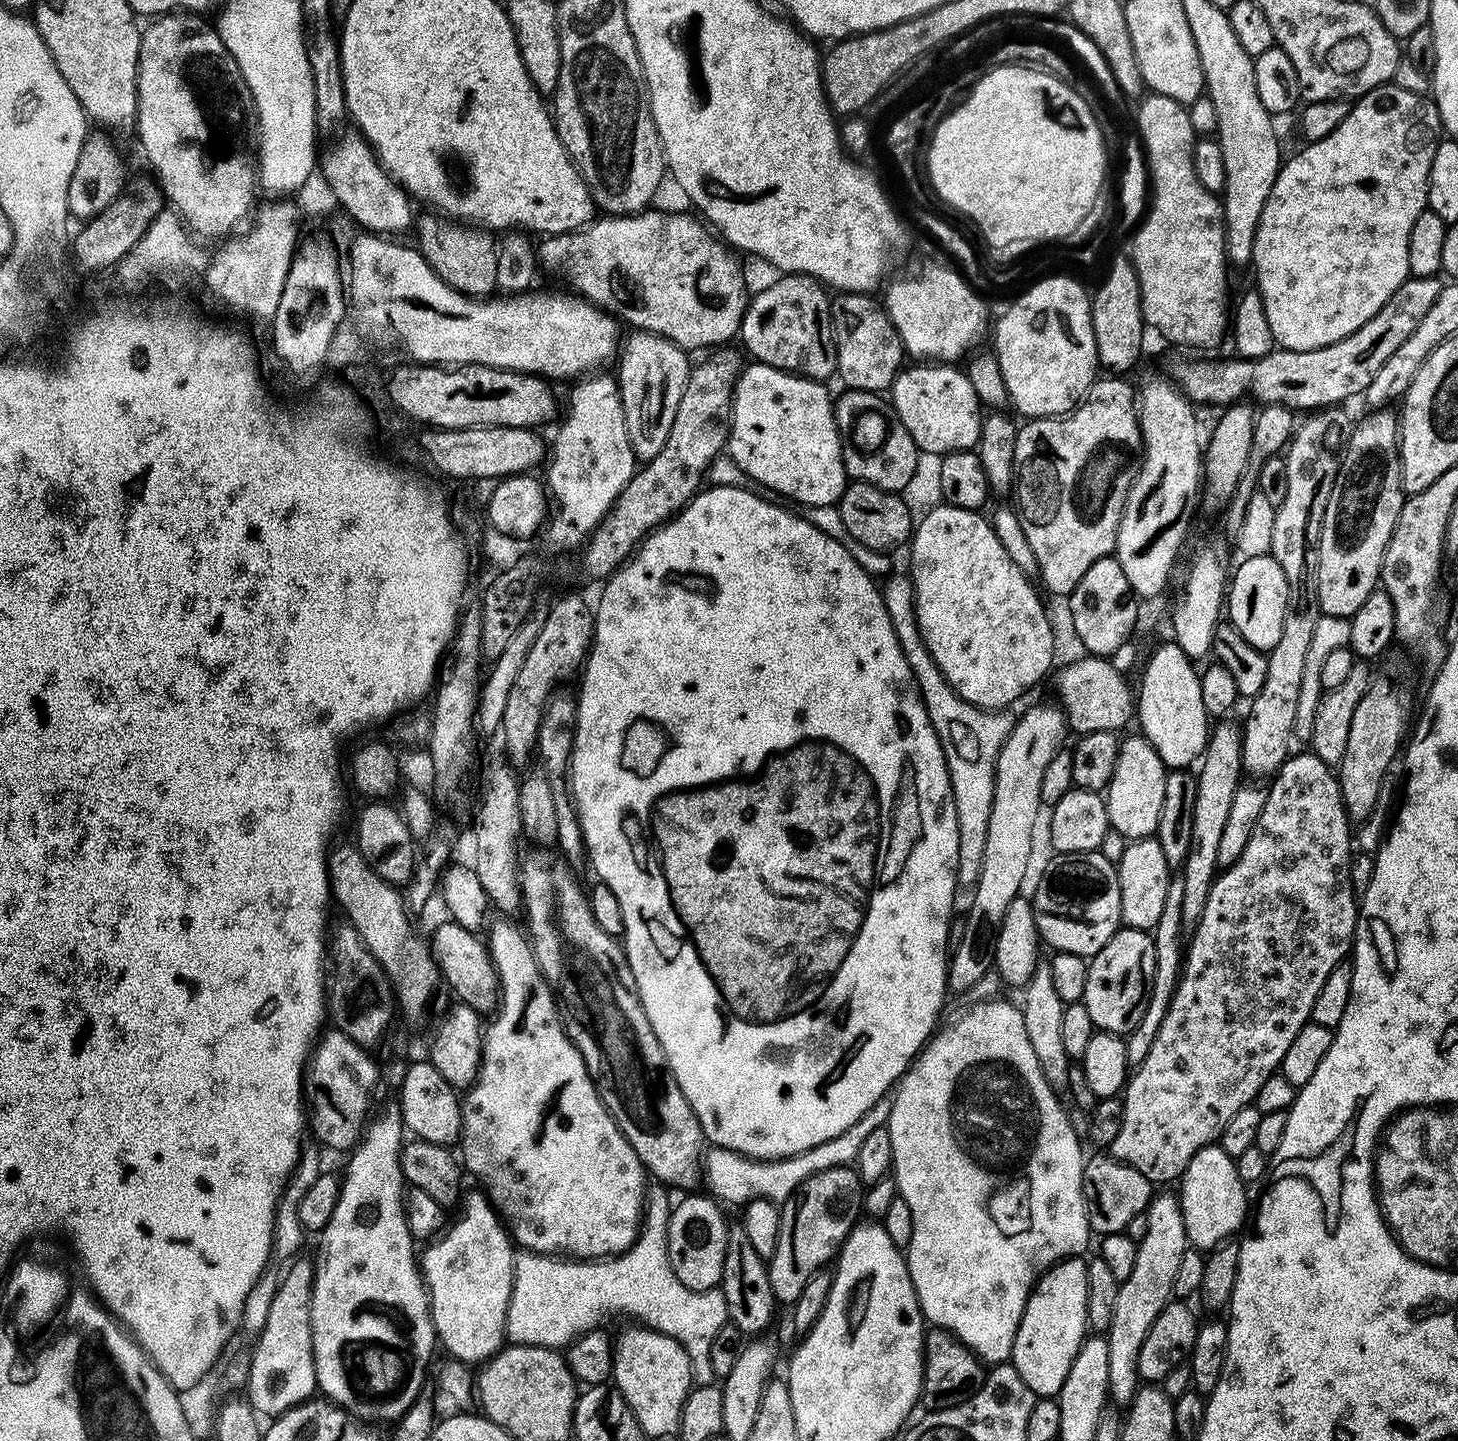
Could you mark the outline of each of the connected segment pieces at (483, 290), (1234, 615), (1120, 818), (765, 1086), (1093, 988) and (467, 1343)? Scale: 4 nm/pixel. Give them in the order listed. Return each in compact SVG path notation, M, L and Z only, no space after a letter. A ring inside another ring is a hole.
M432 214L415 221L416 246L424 259L440 278L452 289L470 298L489 297L496 289L498 246L489 231L476 226L448 226L439 228L437 217Z
M1246 556L1239 561L1236 573L1230 576L1226 588L1226 616L1233 628L1262 653L1269 653L1282 638L1282 622L1286 619L1288 583L1282 566L1271 556Z
M1142 734L1124 736L1120 741L1118 762L1106 789L1108 823L1111 831L1125 836L1125 841L1146 840L1155 837L1156 827L1162 818L1162 798L1166 798L1166 778L1162 758Z
M708 486L708 489L706 489L706 488L707 488L707 487L705 487L705 488L704 488L704 489L703 489L703 490L700 490L700 491L698 491L698 492L697 492L697 493L696 493L696 495L695 495L695 496L694 496L694 497L692 497L692 500L691 500L691 501L689 501L689 503L688 503L688 504L687 504L687 505L685 505L685 507L684 507L684 508L683 508L683 509L681 509L681 510L680 510L680 511L679 511L679 512L677 512L677 513L676 513L676 515L675 515L675 516L673 516L673 517L672 517L672 519L671 519L671 520L669 520L669 521L668 521L668 523L667 523L667 524L665 524L665 525L663 525L663 526L661 526L661 527L659 527L659 528L657 528L657 529L656 529L656 531L654 531L654 532L649 532L649 534L648 534L648 536L647 536L647 538L646 538L646 539L644 539L644 540L643 540L643 541L642 541L642 543L640 543L640 547L639 547L639 548L637 548L637 549L636 549L636 551L635 551L635 552L633 552L633 553L632 553L632 555L631 555L631 556L629 556L629 557L628 557L628 559L627 559L627 560L625 560L625 561L624 561L624 563L623 563L623 564L621 564L621 565L620 565L620 567L619 567L619 568L617 568L617 569L616 569L616 571L615 571L615 572L613 572L613 573L612 573L612 575L611 575L611 576L609 576L609 577L607 577L607 580L606 580L606 583L605 583L605 584L608 584L608 585L606 585L606 586L605 586L605 588L604 588L604 593L602 593L602 594L601 594L601 596L600 596L600 605L599 605L599 604L598 604L598 603L597 603L597 604L596 604L596 605L595 605L595 608L594 608L594 615L595 615L595 618L596 618L596 635L595 635L595 637L594 637L594 639L593 639L593 642L592 642L592 647L591 647L591 649L590 649L590 651L589 651L589 653L588 653L588 658L587 658L587 660L585 660L585 661L584 661L584 663L583 663L583 665L582 665L582 671L581 671L581 672L580 672L580 673L579 673L579 676L578 676L578 681L579 681L579 680L580 680L580 694L579 694L579 690L578 690L578 703L577 703L577 706L576 706L576 723L575 723L575 729L574 729L574 733L575 733L575 751L576 751L576 752L577 752L577 753L580 753L580 752L588 752L588 751L590 751L590 750L591 750L591 748L597 748L597 750L598 750L598 751L600 751L600 752L601 752L601 754L602 754L602 755L604 755L604 756L600 756L600 757L598 757L598 758L597 758L597 760L596 760L596 764L597 764L597 766L598 766L598 767L600 767L600 772L596 772L596 773L594 773L594 774L593 774L593 776L576 776L576 775L573 775L573 776L572 776L572 777L571 777L571 780L570 780L570 783L571 783L571 794L572 794L572 801L573 801L573 803L574 803L574 804L575 804L575 805L576 805L576 812L577 812L577 818L579 818L579 819L580 819L580 824L581 824L581 834L582 834L582 835L583 835L583 836L584 836L584 846L585 846L585 847L586 847L586 848L587 848L587 859L588 859L588 860L589 860L589 861L590 861L590 868L591 868L591 870L592 870L592 868L593 868L593 870L594 870L594 871L596 871L596 872L597 872L597 874L598 874L598 875L600 875L600 880L601 880L601 882L602 882L602 883L604 883L604 884L605 884L605 886L606 886L606 887L608 887L608 888L609 888L609 890L610 890L610 891L612 891L612 896L613 896L613 898L614 898L614 899L616 899L616 904L617 904L617 906L618 906L618 907L620 907L620 920L621 920L621 922L622 922L622 923L624 923L624 952L625 952L625 954L626 954L626 955L628 955L628 968L629 968L629 970L630 970L630 971L632 971L632 980L633 980L633 981L632 981L632 980L631 980L631 983L632 983L632 984L633 984L633 985L634 985L634 991L635 991L635 993L636 993L636 995L637 995L637 996L639 996L639 997L640 997L640 1004L641 1004L641 1006L643 1006L643 1008L644 1008L644 1013L645 1013L645 1014L646 1014L646 1018L647 1018L647 1019L648 1019L648 1021L649 1021L649 1022L650 1022L650 1026L651 1026L651 1027L652 1027L652 1029L653 1029L653 1030L654 1030L654 1034L655 1034L655 1035L656 1035L656 1037L657 1037L657 1038L658 1038L658 1042L659 1042L659 1043L660 1043L660 1045L661 1045L661 1046L662 1046L662 1050L663 1050L663 1051L664 1051L664 1053L665 1053L665 1054L666 1054L666 1058L667 1058L667 1059L668 1059L668 1065L669 1065L669 1066L670 1066L670 1070L671 1070L671 1071L672 1071L672 1073L673 1073L673 1074L674 1074L674 1078L675 1078L675 1079L676 1079L676 1081L677 1081L677 1082L678 1082L678 1086L679 1086L679 1087L680 1087L680 1089L681 1089L681 1090L682 1090L682 1094L683 1094L683 1095L684 1095L684 1097L685 1097L685 1098L686 1098L686 1102L690 1102L690 1106L691 1106L691 1107L692 1107L692 1109L693 1109L693 1110L694 1110L694 1114L695 1114L695 1115L696 1115L696 1117L697 1117L697 1118L698 1118L698 1122L699 1122L699 1123L700 1123L700 1128L701 1128L701 1130L703 1130L703 1132L704 1132L704 1135L705 1135L705 1137L707 1137L707 1139L708 1139L708 1140L709 1140L709 1141L711 1141L711 1143L712 1143L712 1144L713 1144L713 1145L716 1145L716 1146L718 1146L718 1147L720 1147L720 1148L728 1148L728 1149L730 1149L730 1150L731 1150L731 1151L734 1151L734 1152L737 1152L737 1153L740 1153L740 1155L742 1155L742 1156L745 1156L745 1157L751 1157L751 1158L759 1158L759 1159L760 1159L760 1160L762 1160L762 1161L774 1161L774 1160L778 1160L778 1159L781 1159L781 1158L783 1158L783 1157L789 1157L789 1156L794 1156L794 1155L796 1155L796 1154L797 1154L797 1153L802 1153L802 1152L805 1152L805 1151L807 1151L807 1150L808 1150L808 1149L809 1149L809 1148L814 1148L814 1147L816 1147L816 1146L818 1146L818 1145L819 1145L819 1144L822 1144L822 1143L826 1143L826 1142L827 1142L827 1140L830 1140L830 1139L836 1139L836 1138L838 1138L838 1136L839 1136L839 1135L840 1135L840 1134L842 1134L842 1132L843 1132L843 1131L846 1131L846 1130L848 1130L848 1129L850 1129L850 1126L853 1126L853 1124L854 1124L854 1122L858 1122L858 1120L859 1120L859 1119L860 1119L860 1118L862 1118L862 1116L863 1116L863 1115L864 1115L864 1114L866 1114L866 1112L867 1112L867 1111L868 1111L868 1110L870 1110L870 1108L871 1108L871 1107L872 1107L872 1106L874 1106L874 1104L875 1104L875 1103L876 1103L876 1102L878 1102L878 1100L879 1100L879 1099L880 1099L880 1098L882 1098L882 1097L883 1097L883 1096L887 1096L887 1095L889 1095L889 1093L891 1093L891 1092L892 1092L892 1091L893 1091L893 1088L894 1088L894 1085L895 1085L895 1084L896 1084L896 1083L897 1083L897 1081L899 1081L899 1080L900 1080L900 1079L901 1079L901 1077L903 1077L903 1075L904 1075L904 1073L905 1073L905 1072L907 1072L907 1071L908 1071L908 1069L909 1069L909 1068L911 1068L911 1067L912 1067L912 1065L913 1065L913 1063L914 1063L914 1061L915 1061L915 1059L916 1059L916 1057L917 1057L917 1056L919 1056L919 1055L920 1055L920 1053L921 1053L921 1051L922 1051L922 1049L923 1049L923 1047L924 1047L924 1045L925 1045L925 1044L927 1044L927 1043L928 1043L928 1041L929 1041L929 1039L930 1039L930 1037L931 1037L931 1036L932 1036L932 1035L933 1035L933 1033L935 1033L935 1032L936 1032L936 1031L937 1031L937 1028L938 1028L938 1025L936 1025L936 1019L938 1019L938 1018L939 1018L939 1016L940 1016L940 1011L942 1011L942 1010L943 1010L943 1008L944 1008L944 996L945 996L945 997L946 997L946 993L947 993L947 992L948 992L948 961L949 961L949 959L950 959L950 952L949 952L949 948L950 948L950 940L949 940L949 944L948 944L948 927L950 927L950 926L951 926L951 924L952 924L952 903L954 903L954 902L955 902L955 900L956 900L956 888L957 888L957 889L958 889L958 877L957 877L957 875L956 875L956 867L957 867L957 866L958 866L958 862L959 862L959 861L960 861L960 859L959 859L959 858L958 858L958 818L957 818L957 817L956 817L956 807L955 807L955 806L954 806L954 794L953 794L953 793L952 793L952 783L951 783L951 782L950 782L950 774L949 774L949 773L948 773L948 763L947 763L947 762L946 762L946 758L945 758L945 757L944 757L944 751L943 751L943 750L942 750L942 746L941 746L941 745L940 745L940 739L939 739L939 738L938 738L938 734L937 734L937 733L936 733L936 731L935 731L935 730L934 730L934 726L933 726L933 725L932 725L932 723L931 723L931 722L930 722L930 718L929 718L929 717L928 717L928 715L927 715L927 714L926 714L926 710L925 710L925 709L924 709L924 699L922 699L922 698L921 698L921 696L920 696L920 692L919 692L919 691L918 691L918 689L916 689L916 679L914 679L914 678L913 678L913 676L912 676L912 668L911 668L911 667L910 667L910 666L909 666L909 664L908 664L908 663L907 663L907 662L906 662L906 654L905 654L905 653L904 653L904 651L903 651L903 650L902 650L902 646L898 646L898 638L897 638L897 637L896 637L896 635L895 635L895 634L894 634L894 626L893 626L893 625L892 625L892 623L891 623L891 622L890 622L890 614L886 614L886 606L885 606L885 605L884 605L884 598L883 598L883 595L882 595L882 592L881 592L881 589L880 589L880 588L879 588L879 587L878 587L878 584L877 584L877 581L876 581L876 580L875 580L875 579L873 579L873 577L871 577L871 576L869 576L869 575L868 575L868 574L867 574L867 573L865 573L865 572L864 572L864 571L863 571L863 569L861 569L861 568L860 568L860 566L859 566L859 564L858 564L858 562L856 562L856 561L855 561L855 560L854 560L854 558L852 558L852 557L851 557L851 556L850 556L850 554L848 554L848 553L847 553L847 552L846 552L846 550L844 550L844 549L843 549L843 546L842 546L842 545L840 545L840 544L839 544L839 543L838 543L838 542L836 542L836 541L835 541L835 540L834 540L834 538L830 538L830 537L828 537L828 536L827 536L827 535L826 535L826 534L824 534L824 533L823 533L823 532L822 532L822 530L818 530L818 529L816 529L816 528L815 528L815 526L814 526L814 525L812 525L812 524L811 524L811 523L810 523L810 522L808 522L808 521L806 521L806 520L804 520L804 519L803 519L803 517L802 517L802 516L801 516L801 515L800 515L800 514L797 514L797 513L796 513L796 512L795 512L795 511L794 511L794 513L792 513L792 512L787 512L787 510L788 510L788 508L787 508L787 507L784 507L784 506L783 506L783 507L780 507L780 506L778 506L778 505L770 505L770 504L769 504L769 502L766 502L766 501L765 501L765 500L764 500L764 498L762 498L762 497L758 497L758 496L756 496L756 495L755 495L755 494L754 494L754 493L750 493L750 492L747 492L747 491L746 491L746 489L736 489L736 488L724 488L724 487L715 487L715 486ZM803 740L829 740L829 742L830 742L830 743L832 743L832 744L837 744L837 746L838 746L838 747L840 747L840 748L841 748L841 749L840 749L840 748L835 748L835 746L834 746L834 745L832 745L832 744L800 744L800 743L802 743L802 742L803 742ZM763 764L764 764L764 769L762 769L762 770L761 770L761 772L760 772L760 773L758 773L758 774L757 774L757 776L752 776L752 777L750 777L750 778L749 778L749 780L728 780L728 779L730 779L730 778L731 778L731 776L736 776L736 775L738 775L738 774L739 774L739 772L756 772L756 771L758 771L758 770L759 770L759 768L760 768L760 767L762 767L762 766L763 766Z
M1120 927L1087 965L1082 1003L1089 1011L1093 1029L1127 1037L1134 1026L1142 1022L1142 1014L1146 1014L1153 974L1154 942L1151 935L1143 928Z
M477 1190L466 1196L462 1200L460 1221L432 1242L437 1244L430 1245L425 1252L423 1249L422 1275L430 1293L432 1324L439 1343L448 1347L447 1355L451 1359L480 1366L495 1356L506 1340L514 1244L487 1195Z

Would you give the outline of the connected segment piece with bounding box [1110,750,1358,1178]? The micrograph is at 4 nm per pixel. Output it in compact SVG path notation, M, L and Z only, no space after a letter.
M1311 750L1297 751L1289 755L1286 763L1271 781L1272 788L1267 789L1268 797L1264 803L1262 814L1255 828L1248 836L1246 846L1240 849L1239 856L1217 875L1210 886L1210 898L1206 898L1206 910L1202 910L1202 918L1191 929L1192 941L1187 941L1180 981L1176 983L1176 992L1168 1007L1166 1018L1162 1018L1162 1026L1158 1030L1158 1038L1154 1038L1154 1046L1150 1046L1150 1054L1146 1054L1146 1062L1135 1065L1131 1069L1128 1083L1122 1093L1124 1101L1124 1117L1122 1127L1118 1130L1118 1138L1110 1146L1110 1154L1123 1164L1134 1166L1138 1174L1149 1178L1155 1177L1156 1168L1164 1176L1179 1178L1183 1176L1190 1158L1198 1154L1206 1145L1219 1141L1222 1130L1238 1110L1249 1107L1255 1101L1258 1090L1262 1090L1262 1082L1270 1078L1280 1067L1282 1058L1286 1058L1286 1050L1290 1050L1290 1042L1298 1038L1298 1030L1306 1026L1312 1019L1314 998L1322 990L1326 978L1330 978L1330 970L1338 966L1353 951L1356 939L1356 917L1358 915L1358 897L1352 890L1351 859L1354 852L1354 836L1348 827L1348 811L1342 802L1339 775L1333 765L1322 762Z

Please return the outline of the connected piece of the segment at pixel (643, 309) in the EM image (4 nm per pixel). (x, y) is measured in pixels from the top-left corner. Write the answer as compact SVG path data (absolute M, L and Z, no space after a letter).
M645 210L631 216L600 219L604 220L596 218L574 232L557 232L541 239L544 241L538 244L539 263L544 263L546 271L561 276L572 287L569 289L588 303L633 324L633 329L665 336L687 352L725 345L739 333L750 299L742 268L736 254L723 241L712 238L695 215Z

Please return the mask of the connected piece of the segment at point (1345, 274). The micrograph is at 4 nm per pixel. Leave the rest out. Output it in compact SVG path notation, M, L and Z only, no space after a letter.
M1389 82L1359 97L1351 105L1346 118L1330 134L1320 140L1305 143L1301 152L1294 153L1289 160L1287 157L1281 163L1280 172L1266 198L1266 206L1262 206L1262 214L1258 218L1250 261L1251 267L1256 267L1255 287L1262 294L1262 302L1266 306L1266 322L1270 322L1270 330L1280 348L1289 348L1295 352L1318 350L1354 334L1354 330L1370 322L1370 318L1374 318L1374 314L1378 314L1378 310L1382 310L1382 306L1386 306L1386 302L1397 295L1409 280L1410 231L1415 219L1427 209L1430 163L1433 162L1441 130L1440 112L1433 99L1418 92L1403 90L1394 82Z

